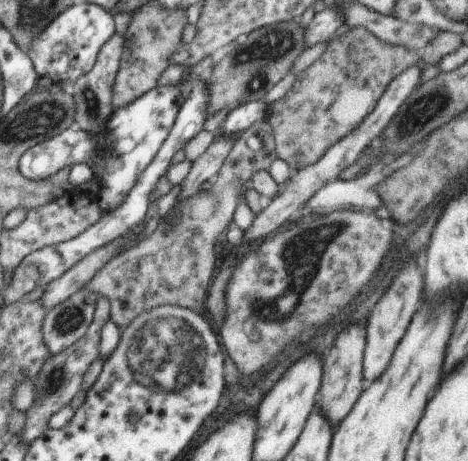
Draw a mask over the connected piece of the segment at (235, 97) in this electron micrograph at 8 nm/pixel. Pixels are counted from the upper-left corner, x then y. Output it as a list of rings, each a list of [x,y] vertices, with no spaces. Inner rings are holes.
[[[296,20],[293,23],[257,28],[257,31],[243,37],[235,47],[221,54],[206,83],[210,98],[206,109],[205,131],[221,137],[221,127],[231,110],[262,99],[277,82],[289,74],[295,59],[307,49],[304,44],[305,32],[305,27],[301,27]]]

